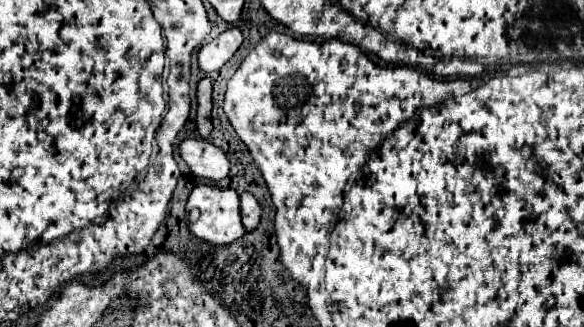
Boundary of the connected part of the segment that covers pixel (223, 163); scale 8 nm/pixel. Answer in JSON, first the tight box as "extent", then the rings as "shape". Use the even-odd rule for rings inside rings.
{"extent":[179,139,229,181],"shape":[[[185,139],[179,145],[179,153],[189,165],[191,173],[199,179],[221,181],[229,173],[229,161],[225,153],[205,139]]]}

